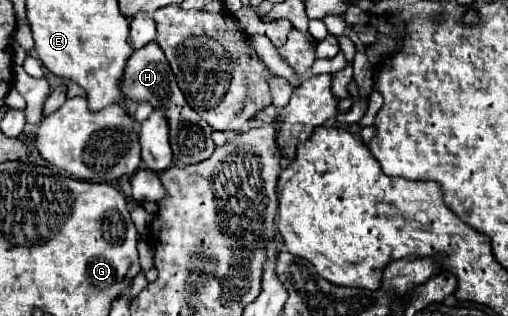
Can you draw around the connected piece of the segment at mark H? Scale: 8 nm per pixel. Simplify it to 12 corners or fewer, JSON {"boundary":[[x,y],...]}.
{"boundary":[[156,42],[128,58],[120,92],[164,112],[182,166],[210,158],[212,128]]}

